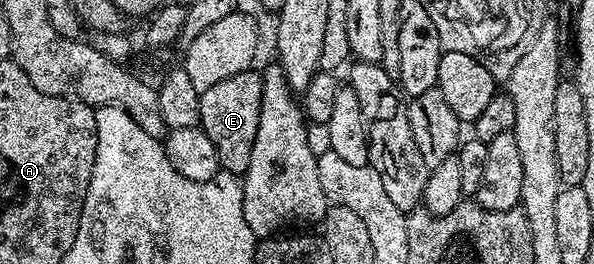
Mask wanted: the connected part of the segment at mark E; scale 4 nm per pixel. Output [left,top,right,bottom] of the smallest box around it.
[199,70,262,173]

